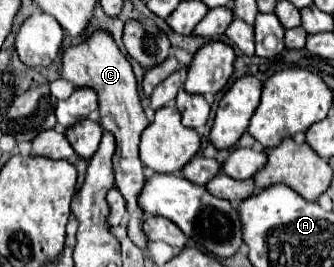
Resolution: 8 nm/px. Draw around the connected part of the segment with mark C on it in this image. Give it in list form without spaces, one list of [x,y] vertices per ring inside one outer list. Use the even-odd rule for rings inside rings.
[[[97,31],[93,37],[89,37],[85,43],[69,47],[63,53],[63,69],[61,77],[67,81],[73,81],[75,87],[89,87],[97,93],[99,97],[99,123],[103,129],[115,135],[117,141],[117,151],[113,155],[113,167],[115,167],[115,185],[121,189],[125,201],[127,201],[127,211],[131,215],[129,221],[129,237],[139,249],[147,249],[147,235],[141,229],[143,223],[143,211],[137,203],[137,197],[147,181],[143,173],[143,165],[139,159],[139,135],[141,131],[149,125],[141,101],[139,101],[139,91],[137,91],[137,79],[133,75],[131,63],[125,59],[125,55],[117,49],[113,37],[105,31]]]

